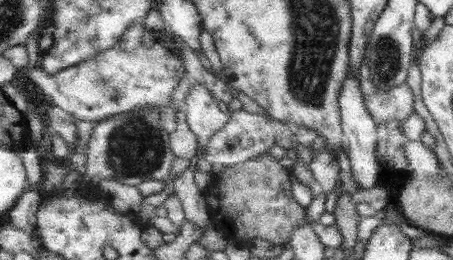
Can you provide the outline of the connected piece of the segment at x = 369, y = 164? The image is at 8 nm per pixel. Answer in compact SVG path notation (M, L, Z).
M357 70L348 72L347 80L343 80L338 96L338 105L341 112L341 128L343 130L344 144L347 145L351 176L358 182L361 189L374 186L382 178L381 164L375 158L375 140L377 140L375 123L363 104L363 95L359 90Z

